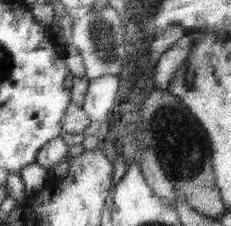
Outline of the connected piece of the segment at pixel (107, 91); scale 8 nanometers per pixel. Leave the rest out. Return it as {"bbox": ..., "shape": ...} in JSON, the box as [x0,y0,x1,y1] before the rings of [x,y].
{"bbox":[81,74,120,123],"shape":[[[110,74],[89,80],[86,99],[84,99],[81,107],[84,112],[88,113],[91,122],[106,123],[106,115],[112,112],[114,98],[118,92],[120,84],[118,80],[119,76],[110,76]]]}

